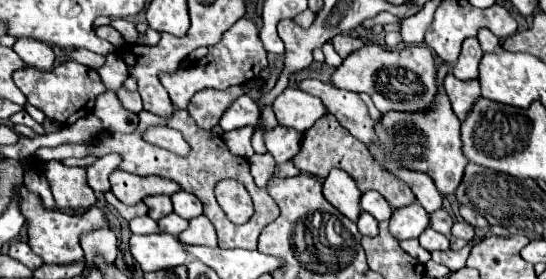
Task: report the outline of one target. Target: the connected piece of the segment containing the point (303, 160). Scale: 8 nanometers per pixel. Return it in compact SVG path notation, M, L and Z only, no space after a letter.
M326 113L326 117L322 117L322 121L318 121L318 125L314 125L312 129L308 129L304 133L304 141L302 141L302 149L298 151L298 155L292 159L292 163L302 171L302 173L308 173L308 175L314 175L314 177L320 177L324 179L330 169L338 167L338 169L344 169L358 185L360 191L378 191L388 203L390 207L406 207L406 205L412 205L416 203L416 197L412 193L412 189L396 179L394 175L388 175L384 173L378 163L374 161L374 157L370 155L370 151L366 149L366 145L362 141L358 141L350 131L346 131L334 115Z

